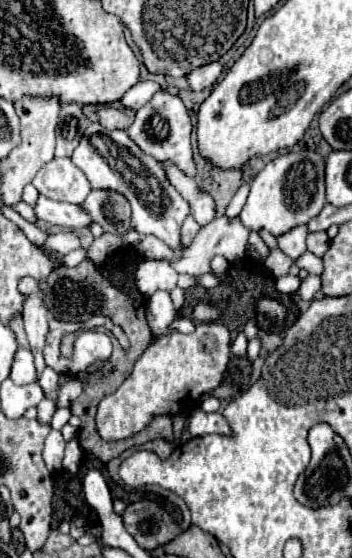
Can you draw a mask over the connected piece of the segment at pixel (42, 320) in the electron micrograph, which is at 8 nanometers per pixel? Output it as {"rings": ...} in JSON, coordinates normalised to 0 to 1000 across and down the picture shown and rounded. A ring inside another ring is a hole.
{"rings":[[[63,498],[51,505],[51,520],[74,530],[63,570],[68,570],[68,588],[102,645],[102,663],[114,674],[114,667],[131,659],[119,624],[136,599],[136,556],[119,538],[119,505],[102,505],[102,498]]]}

